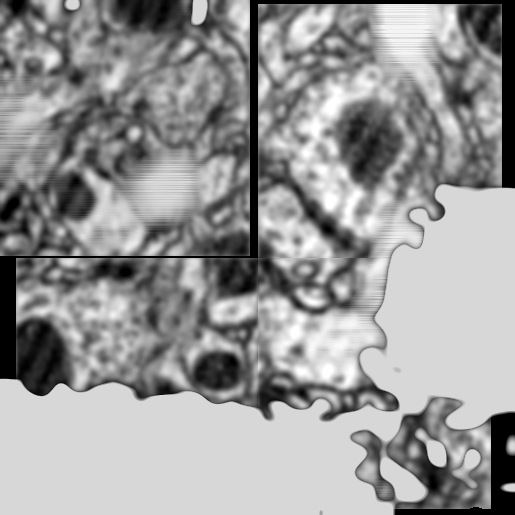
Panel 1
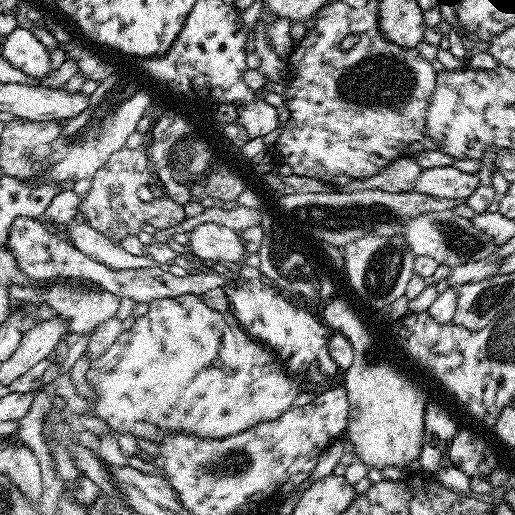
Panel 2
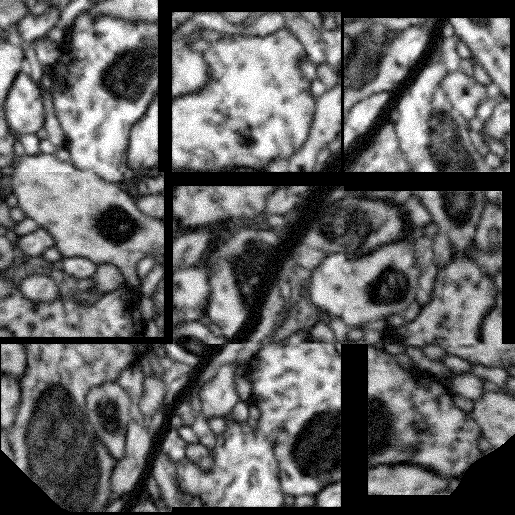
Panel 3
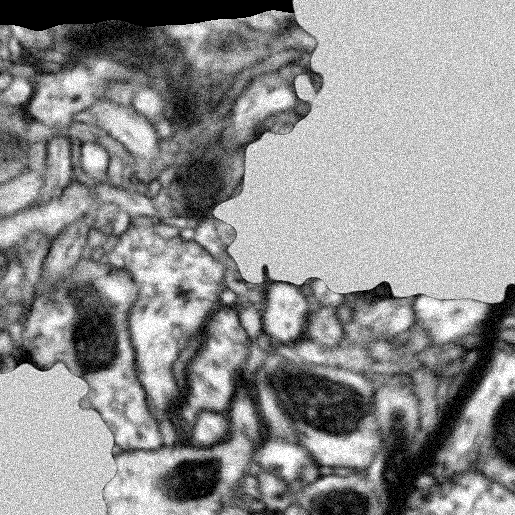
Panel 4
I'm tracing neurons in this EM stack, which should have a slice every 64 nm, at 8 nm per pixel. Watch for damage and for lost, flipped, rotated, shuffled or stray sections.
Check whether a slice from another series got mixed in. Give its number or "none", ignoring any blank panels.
none

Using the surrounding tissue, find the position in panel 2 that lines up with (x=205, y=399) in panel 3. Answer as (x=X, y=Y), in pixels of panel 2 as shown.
(x=452, y=193)

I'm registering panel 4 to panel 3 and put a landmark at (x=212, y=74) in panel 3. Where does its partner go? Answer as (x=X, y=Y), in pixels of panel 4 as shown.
(x=124, y=279)

